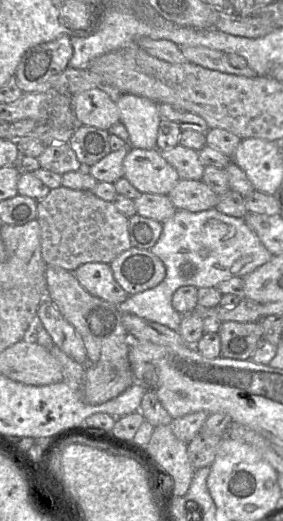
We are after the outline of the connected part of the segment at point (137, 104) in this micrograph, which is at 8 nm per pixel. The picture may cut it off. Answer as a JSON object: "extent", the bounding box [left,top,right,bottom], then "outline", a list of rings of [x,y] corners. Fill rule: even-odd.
{"extent":[115,94,160,149],"outline":[[[118,94],[115,102],[120,113],[120,122],[129,134],[130,148],[155,149],[160,121],[159,104],[133,94]]]}

